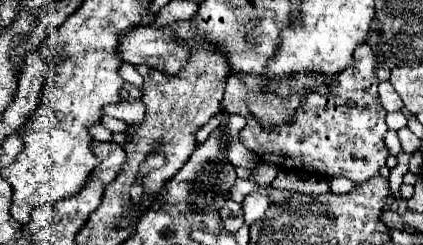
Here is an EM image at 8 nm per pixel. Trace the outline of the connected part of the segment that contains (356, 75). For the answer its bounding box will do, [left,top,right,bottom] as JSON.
[224,42,390,184]

